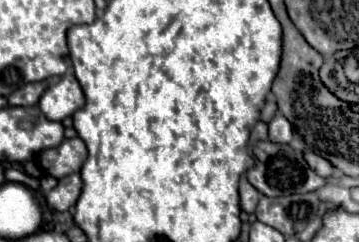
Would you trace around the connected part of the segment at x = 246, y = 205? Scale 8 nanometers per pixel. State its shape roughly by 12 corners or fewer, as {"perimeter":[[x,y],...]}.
{"perimeter":[[245,176],[239,180],[241,208],[253,214],[259,202],[259,192]]}

